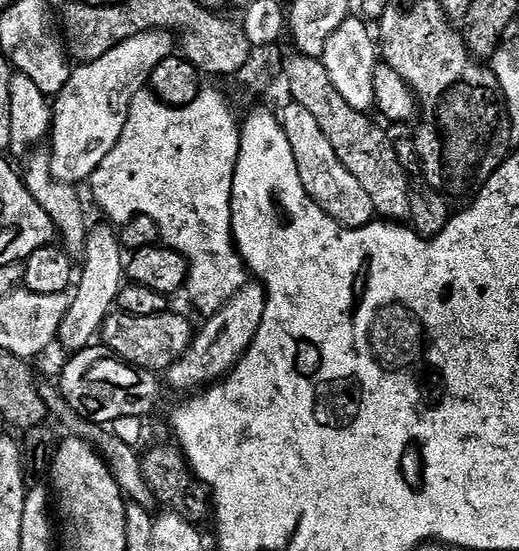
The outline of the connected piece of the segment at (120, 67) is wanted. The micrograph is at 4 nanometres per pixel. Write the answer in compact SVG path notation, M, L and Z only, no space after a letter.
M151 29L137 33L110 49L97 60L81 62L55 96L52 103L50 132L50 169L60 183L87 184L94 169L106 161L106 153L118 145L122 129L128 120L130 105L138 92L149 86L154 69L166 56L173 54L172 39Z

